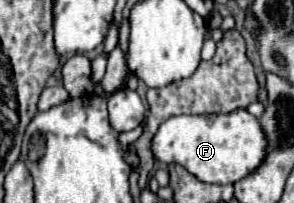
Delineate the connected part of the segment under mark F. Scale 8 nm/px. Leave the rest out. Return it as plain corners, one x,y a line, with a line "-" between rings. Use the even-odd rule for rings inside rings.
234,110
230,114
206,116
172,116
160,124
154,140
154,158
164,164
180,164
202,182
234,184
256,170
264,158
266,138
248,110

